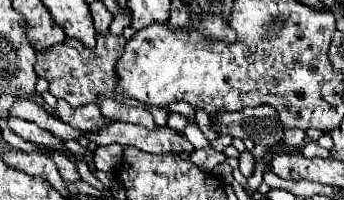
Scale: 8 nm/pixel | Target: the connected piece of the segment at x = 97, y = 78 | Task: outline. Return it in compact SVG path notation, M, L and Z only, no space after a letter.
M98 34L96 42L98 44L96 44L94 50L86 50L86 46L80 40L66 38L64 44L52 46L44 52L36 52L34 70L40 78L48 80L50 94L66 100L70 106L82 106L82 104L88 104L88 102L96 102L98 96L108 96L108 98L116 98L116 100L132 104L132 106L142 106L140 102L114 96L114 88L116 88L114 64L120 58L120 54L124 52L124 46L126 46L124 36Z

